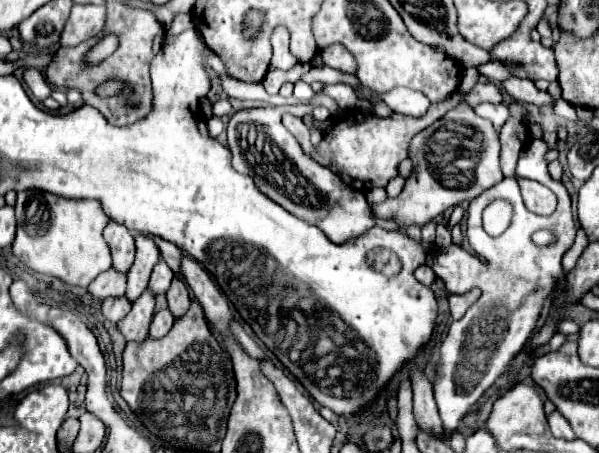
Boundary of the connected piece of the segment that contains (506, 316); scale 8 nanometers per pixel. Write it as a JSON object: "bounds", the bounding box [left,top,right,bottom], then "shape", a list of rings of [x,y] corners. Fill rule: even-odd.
{"bounds":[426,139,578,427],"shape":[[[534,139],[520,155],[516,177],[504,177],[496,187],[486,189],[482,195],[470,201],[466,233],[476,255],[456,245],[450,245],[434,251],[426,259],[426,263],[434,269],[436,277],[440,277],[446,283],[448,291],[458,289],[452,293],[468,293],[474,287],[482,291],[480,299],[470,305],[466,315],[458,321],[452,321],[450,331],[440,345],[440,375],[434,383],[434,397],[438,403],[438,411],[442,413],[444,427],[458,427],[464,415],[470,411],[470,407],[474,407],[478,399],[484,395],[484,391],[490,389],[494,381],[508,369],[510,361],[516,357],[518,351],[522,351],[520,347],[524,347],[524,343],[536,329],[536,321],[540,317],[544,301],[550,299],[556,291],[556,279],[564,279],[562,255],[574,243],[578,229],[574,223],[570,195],[566,187],[560,181],[554,181],[548,173],[548,163],[544,161],[546,151],[546,143],[542,139]],[[518,177],[534,179],[550,187],[558,197],[556,211],[548,217],[530,213],[522,203]],[[498,197],[508,199],[514,205],[514,217],[506,233],[502,233],[500,237],[490,237],[482,229],[482,211],[488,203],[492,203]],[[538,229],[554,231],[556,243],[546,247],[534,245],[532,233]]]}

